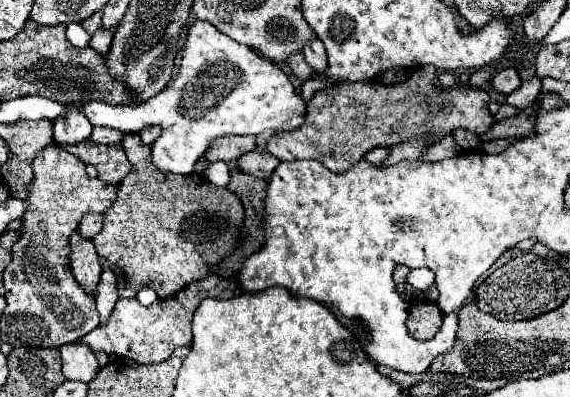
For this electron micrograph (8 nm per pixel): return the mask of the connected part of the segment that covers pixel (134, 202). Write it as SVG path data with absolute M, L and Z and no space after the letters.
M128 134L128 136L122 140L122 146L124 146L124 150L126 150L128 160L132 162L132 172L120 182L114 204L104 212L104 226L102 226L100 234L94 236L92 242L94 242L96 250L98 250L98 254L102 254L102 256L108 260L112 272L116 274L120 298L134 298L136 292L138 292L140 288L144 288L144 286L156 290L156 294L158 294L160 298L176 296L176 294L182 292L190 282L214 274L214 266L216 266L216 264L220 264L220 262L222 262L226 256L230 256L234 250L242 248L242 242L244 242L244 238L242 238L242 228L244 228L244 206L242 206L242 200L240 200L236 194L232 194L228 188L216 188L214 184L210 184L204 174L170 174L170 172L160 172L160 170L156 170L156 166L152 164L152 150L148 150L148 146L140 144L140 136L138 136L138 134Z

